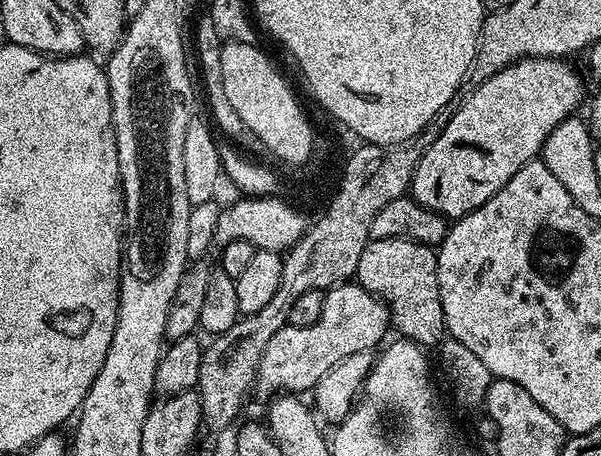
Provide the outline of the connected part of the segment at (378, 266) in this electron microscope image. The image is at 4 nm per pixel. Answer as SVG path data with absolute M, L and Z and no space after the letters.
M370 239L363 249L363 257L359 257L355 279L385 304L392 330L397 330L400 338L422 349L429 349L432 343L440 344L446 338L434 248L410 239Z

